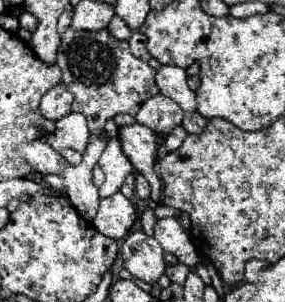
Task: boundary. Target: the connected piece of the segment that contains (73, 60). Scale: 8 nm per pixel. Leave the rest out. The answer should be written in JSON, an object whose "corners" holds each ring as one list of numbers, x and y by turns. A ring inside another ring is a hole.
{"corners":[[68,29,62,35,62,45,58,49,58,67,62,67,62,83,74,93,72,111,86,117,88,129,102,131,104,123,118,113,136,115,140,105,158,95,160,89,154,81,156,69,146,61,134,57,128,49,128,41,114,39,108,29,102,31,76,31]]}

